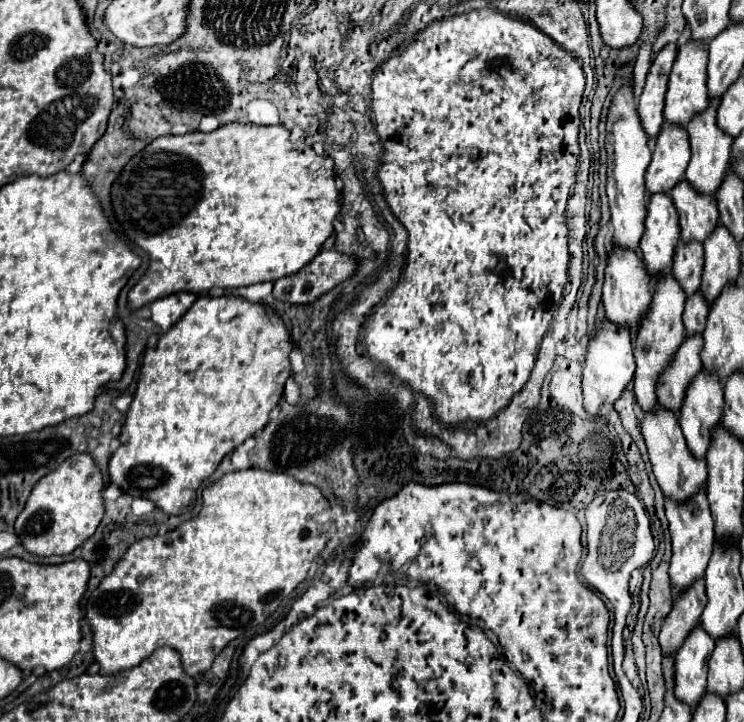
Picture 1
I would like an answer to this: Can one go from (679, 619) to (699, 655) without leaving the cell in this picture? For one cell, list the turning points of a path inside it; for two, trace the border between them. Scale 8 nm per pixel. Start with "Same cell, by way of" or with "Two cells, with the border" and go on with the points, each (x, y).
Two cells, with the border (674, 656), (677, 654), (677, 651), (681, 650), (687, 637), (700, 626)

